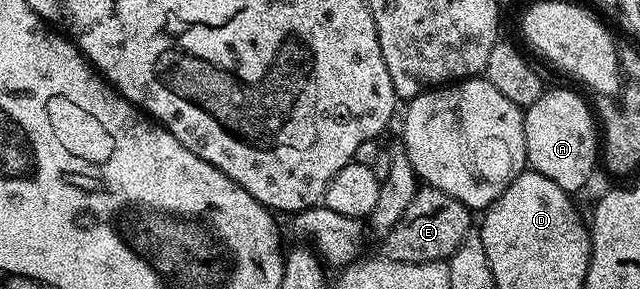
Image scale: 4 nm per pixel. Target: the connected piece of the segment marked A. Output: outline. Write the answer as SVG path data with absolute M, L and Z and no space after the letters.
M547 88L541 93L539 97L534 100L532 104L525 110L524 113L524 139L526 140L526 160L528 162L529 168L533 172L544 175L548 179L552 179L552 183L556 183L556 187L560 187L571 195L577 194L577 189L582 189L590 181L590 176L594 173L594 164L599 164L600 161L600 129L594 126L594 117L590 114L590 109L586 106L586 101L578 93L573 93L570 89L550 89Z

